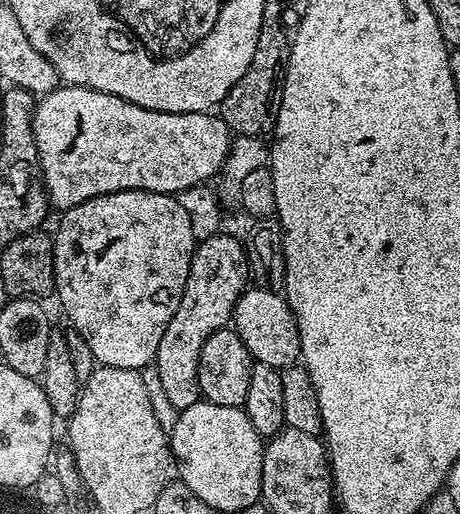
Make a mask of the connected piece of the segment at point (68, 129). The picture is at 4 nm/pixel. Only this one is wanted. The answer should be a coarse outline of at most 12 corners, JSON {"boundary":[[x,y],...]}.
{"boundary":[[94,88],[36,101],[54,209],[220,173],[220,115]]}

